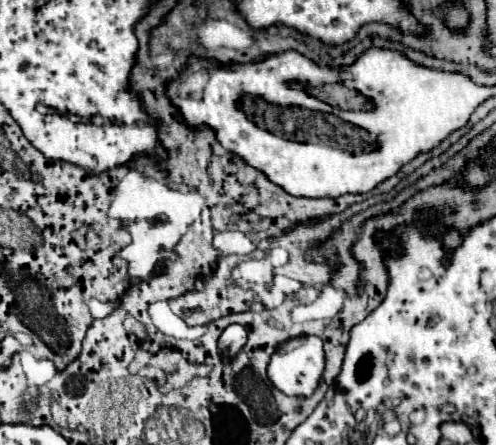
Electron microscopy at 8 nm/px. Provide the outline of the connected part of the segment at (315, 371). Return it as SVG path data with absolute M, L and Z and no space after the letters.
M306 335L284 343L272 355L272 361L268 365L268 377L272 385L292 397L310 397L316 391L322 373L324 373L324 347L322 347L322 339L316 335Z

